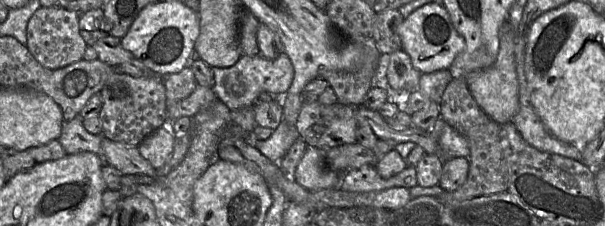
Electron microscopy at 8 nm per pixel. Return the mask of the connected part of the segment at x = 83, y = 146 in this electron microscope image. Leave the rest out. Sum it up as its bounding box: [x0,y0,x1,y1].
[58,115,102,156]

